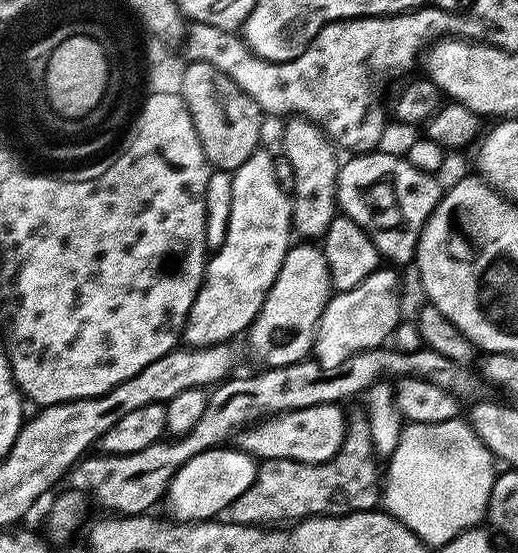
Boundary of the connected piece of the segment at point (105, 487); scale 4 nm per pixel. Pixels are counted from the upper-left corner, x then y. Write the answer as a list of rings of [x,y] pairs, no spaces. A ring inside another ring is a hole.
[[[393,348],[363,350],[350,356],[350,360],[342,360],[342,364],[337,364],[334,368],[321,366],[315,360],[305,360],[289,366],[270,366],[259,372],[261,374],[248,374],[245,378],[232,376],[219,383],[208,395],[206,412],[202,412],[202,420],[198,420],[198,424],[194,424],[190,432],[173,437],[171,440],[150,444],[150,448],[142,448],[142,452],[133,454],[96,452],[81,458],[70,474],[71,489],[79,490],[93,499],[96,497],[108,509],[105,511],[115,512],[120,516],[147,514],[159,498],[161,501],[167,495],[170,480],[176,475],[178,468],[186,464],[186,460],[207,450],[223,447],[228,437],[229,441],[244,427],[262,418],[318,404],[344,404],[347,398],[352,398],[355,394],[363,395],[375,382],[392,376],[388,374],[421,378],[434,384],[434,388],[442,388],[442,392],[453,394],[458,400],[472,397],[475,399],[477,397],[475,394],[480,390],[480,382],[482,383],[481,375],[471,365],[455,362],[427,348],[414,352],[398,351]]]

